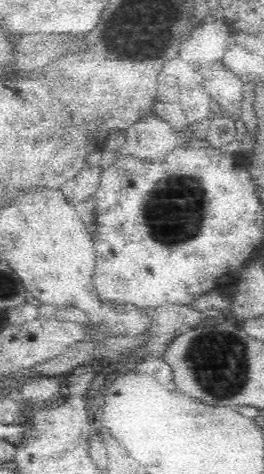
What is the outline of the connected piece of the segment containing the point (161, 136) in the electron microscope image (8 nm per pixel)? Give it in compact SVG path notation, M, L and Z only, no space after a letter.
M154 114L133 122L125 133L122 152L141 161L156 162L181 145L174 129Z

